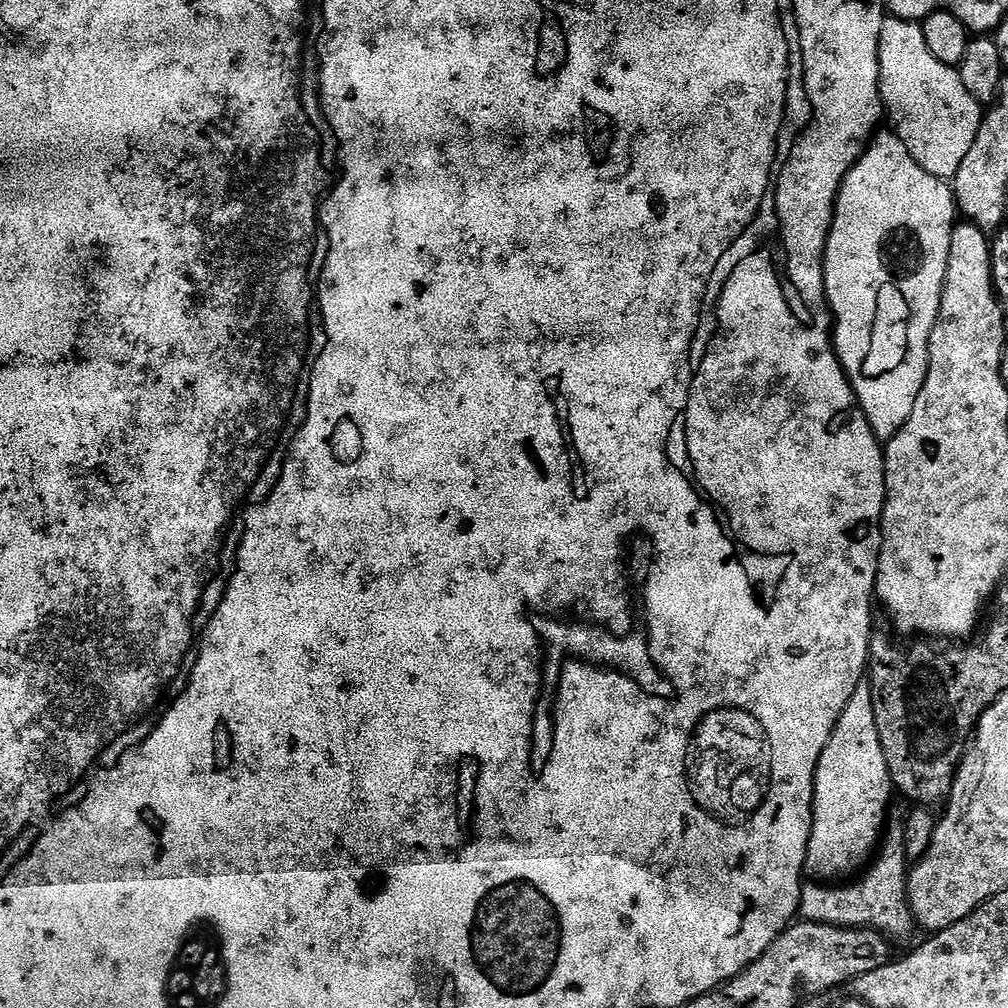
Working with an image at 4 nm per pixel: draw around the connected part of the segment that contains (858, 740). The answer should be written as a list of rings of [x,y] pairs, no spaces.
[[[862,682],[858,690],[854,690],[854,698],[850,698],[846,710],[842,710],[842,718],[838,718],[830,734],[830,742],[826,742],[826,750],[822,750],[822,758],[818,758],[812,803],[812,837],[808,843],[805,869],[820,880],[836,880],[839,876],[858,871],[871,858],[880,840],[880,831],[884,828],[884,811],[892,800],[892,792],[894,796],[892,775],[886,766],[886,754],[882,750],[878,726],[874,722],[872,686],[871,683]]]

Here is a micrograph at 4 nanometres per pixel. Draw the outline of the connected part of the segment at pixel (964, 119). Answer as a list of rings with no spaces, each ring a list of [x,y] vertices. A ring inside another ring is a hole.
[[[895,18],[884,21],[880,35],[880,99],[887,119],[892,119],[891,127],[896,137],[907,146],[917,162],[930,174],[941,178],[954,178],[966,162],[966,154],[970,154],[974,138],[978,138],[982,104],[973,98],[966,86],[962,86],[960,73],[953,65],[938,62],[938,58],[930,54],[924,29],[917,21]]]

